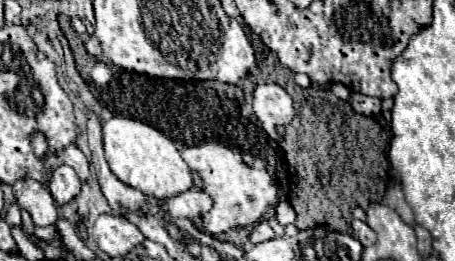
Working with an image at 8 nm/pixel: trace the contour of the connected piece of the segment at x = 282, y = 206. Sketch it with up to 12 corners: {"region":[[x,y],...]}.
{"region":[[288,202],[276,206],[276,220],[292,224],[296,220],[294,208]]}

